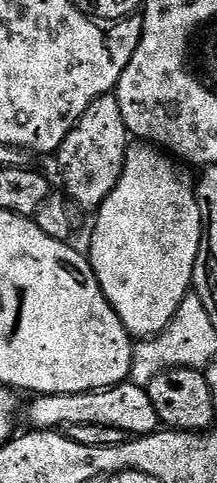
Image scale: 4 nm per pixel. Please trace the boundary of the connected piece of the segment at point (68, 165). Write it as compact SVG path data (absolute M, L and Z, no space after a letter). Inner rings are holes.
M114 94L97 97L97 101L85 109L57 152L59 163L63 166L63 183L67 186L66 194L70 202L82 207L87 213L98 209L117 185L128 146L129 132L121 117L118 98Z

